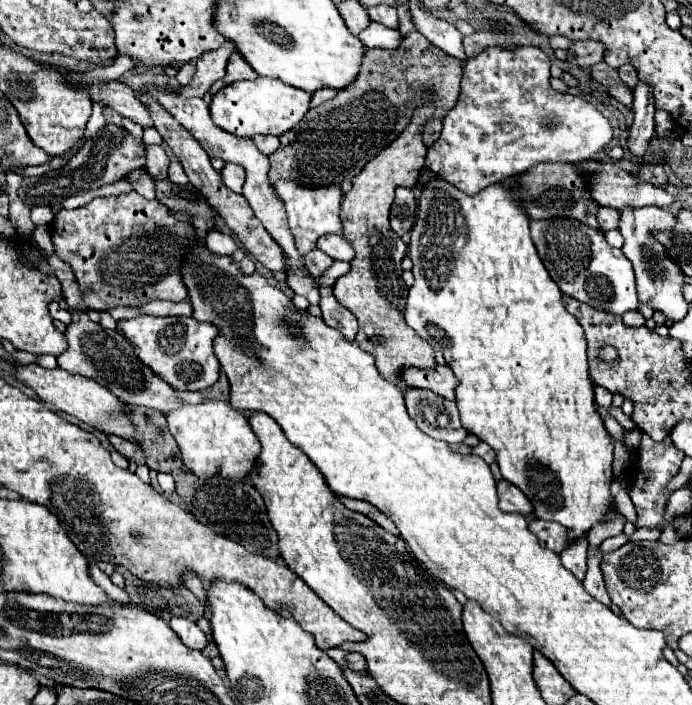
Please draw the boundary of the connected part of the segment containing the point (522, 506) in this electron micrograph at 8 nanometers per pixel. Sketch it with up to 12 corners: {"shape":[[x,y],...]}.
{"shape":[[508,481],[498,483],[500,509],[528,515],[532,505]]}

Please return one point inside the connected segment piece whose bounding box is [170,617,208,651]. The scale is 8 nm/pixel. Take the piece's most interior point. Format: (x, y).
(187, 630)

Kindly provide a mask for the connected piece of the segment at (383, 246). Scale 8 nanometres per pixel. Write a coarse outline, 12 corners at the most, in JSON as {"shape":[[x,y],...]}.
{"shape":[[426,93],[412,121],[354,177],[342,233],[356,257],[332,287],[378,373],[436,367],[404,321],[406,245],[388,221],[428,149]]}

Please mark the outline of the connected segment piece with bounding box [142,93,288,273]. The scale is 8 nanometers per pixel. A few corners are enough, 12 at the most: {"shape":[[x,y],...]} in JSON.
{"shape":[[156,99],[154,125],[190,183],[256,261],[286,273],[280,245]]}

